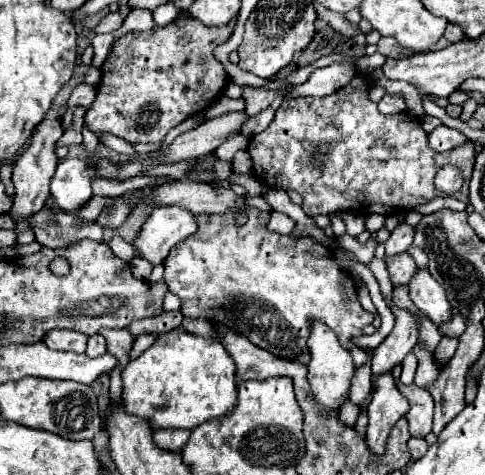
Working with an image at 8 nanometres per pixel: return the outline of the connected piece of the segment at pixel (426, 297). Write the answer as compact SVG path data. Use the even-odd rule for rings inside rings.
M418 268L408 284L410 298L416 308L428 316L434 324L442 324L450 320L450 304L446 300L444 288L430 276L428 268Z

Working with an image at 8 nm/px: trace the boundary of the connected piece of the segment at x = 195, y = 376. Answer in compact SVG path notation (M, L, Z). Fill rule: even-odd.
M180 328L160 334L156 342L142 352L134 362L130 362L122 372L122 406L126 414L144 418L150 422L150 428L196 428L206 420L224 416L236 404L236 366L230 354L220 342L202 338Z

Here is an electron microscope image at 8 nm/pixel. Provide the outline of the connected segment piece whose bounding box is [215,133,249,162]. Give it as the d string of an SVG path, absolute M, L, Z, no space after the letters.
M237 133L229 137L221 146L219 146L215 155L219 159L225 159L226 161L232 162L236 152L241 150L242 147L247 147L249 139L244 135Z

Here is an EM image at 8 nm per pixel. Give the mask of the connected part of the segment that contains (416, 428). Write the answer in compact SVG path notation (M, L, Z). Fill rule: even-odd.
M412 386L412 388L400 388L400 392L410 402L410 412L406 414L410 434L416 438L424 438L426 434L432 432L432 412L434 412L434 402L430 400L428 390Z

